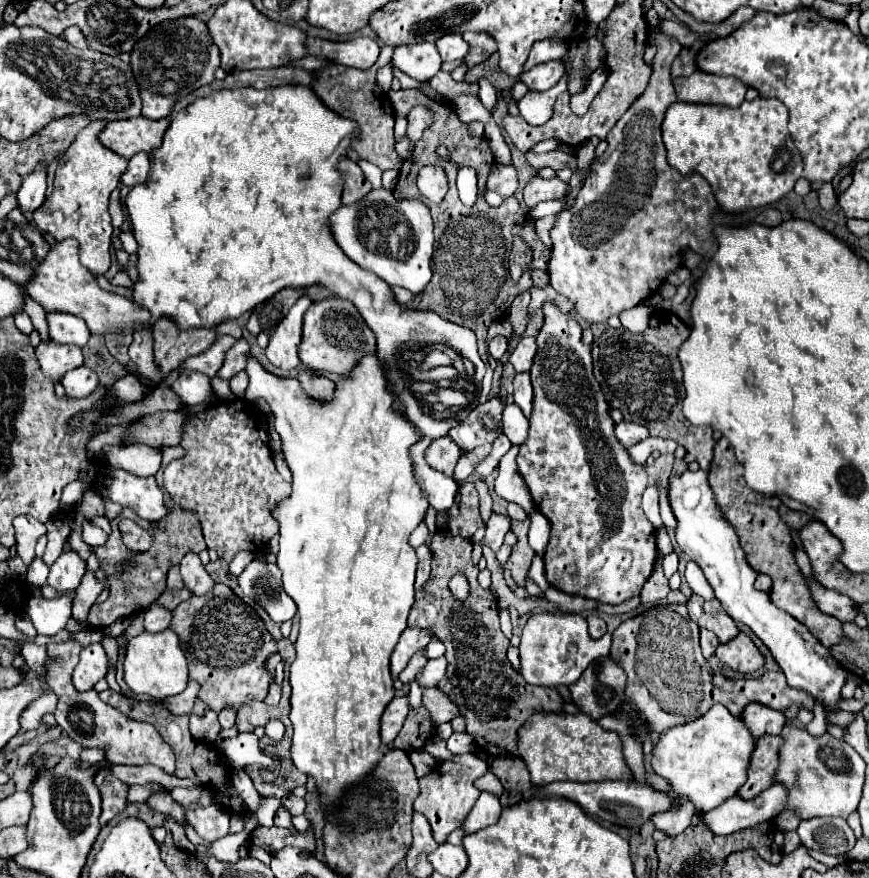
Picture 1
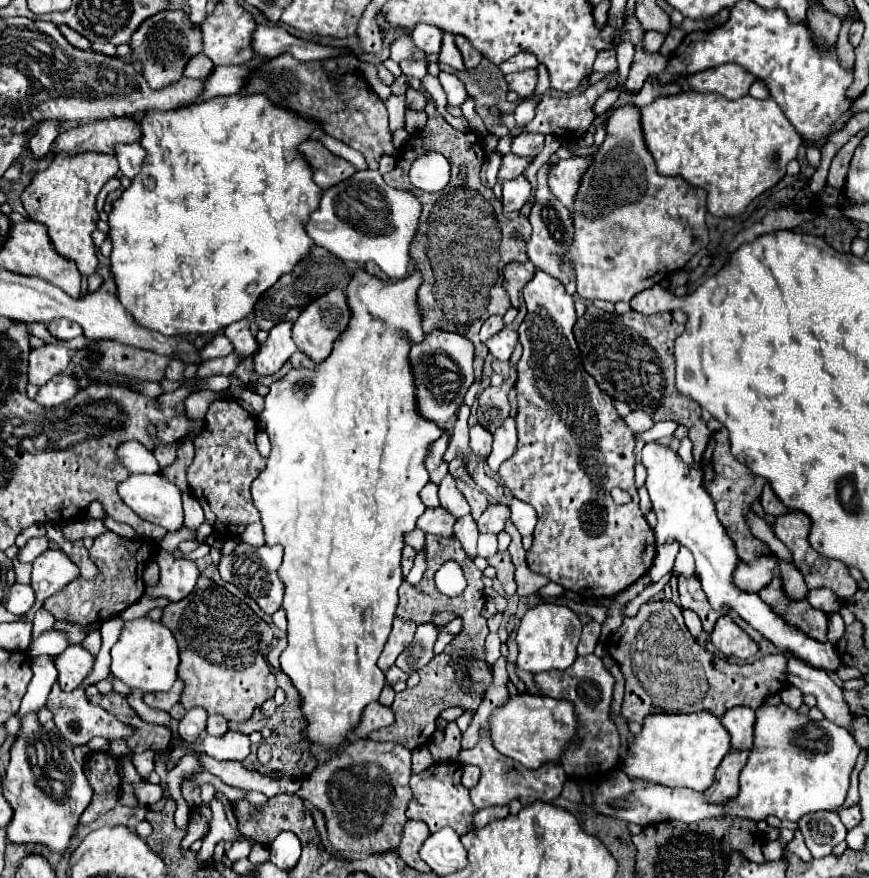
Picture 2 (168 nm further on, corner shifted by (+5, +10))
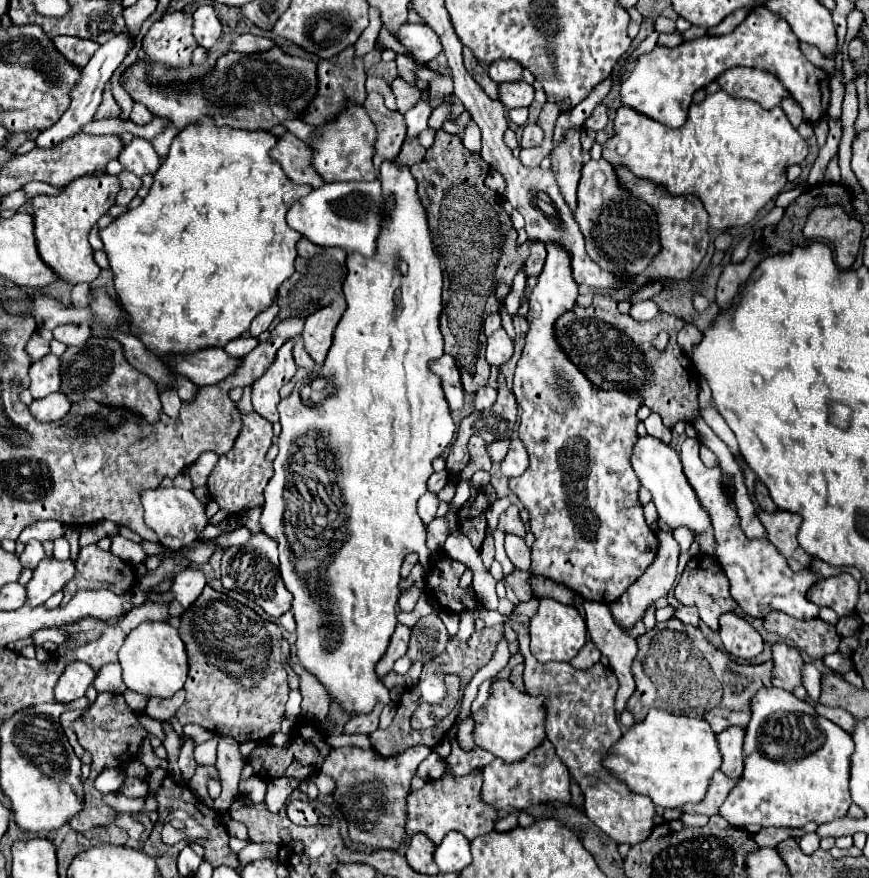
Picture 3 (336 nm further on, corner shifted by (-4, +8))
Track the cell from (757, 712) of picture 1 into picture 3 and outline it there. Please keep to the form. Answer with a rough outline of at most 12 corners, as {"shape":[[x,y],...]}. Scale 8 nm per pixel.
{"shape":[[729,727],[717,735],[723,753],[721,771],[743,773],[745,727]]}

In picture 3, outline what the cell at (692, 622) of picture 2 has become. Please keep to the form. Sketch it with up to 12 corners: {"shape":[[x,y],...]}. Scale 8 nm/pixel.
{"shape":[[679,607],[675,617],[699,627],[697,607]]}

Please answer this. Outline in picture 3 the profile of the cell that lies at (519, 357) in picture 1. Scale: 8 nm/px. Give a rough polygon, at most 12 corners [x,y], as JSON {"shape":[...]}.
{"shape":[[505,329],[487,339],[489,365],[503,365],[513,357],[513,339]]}

